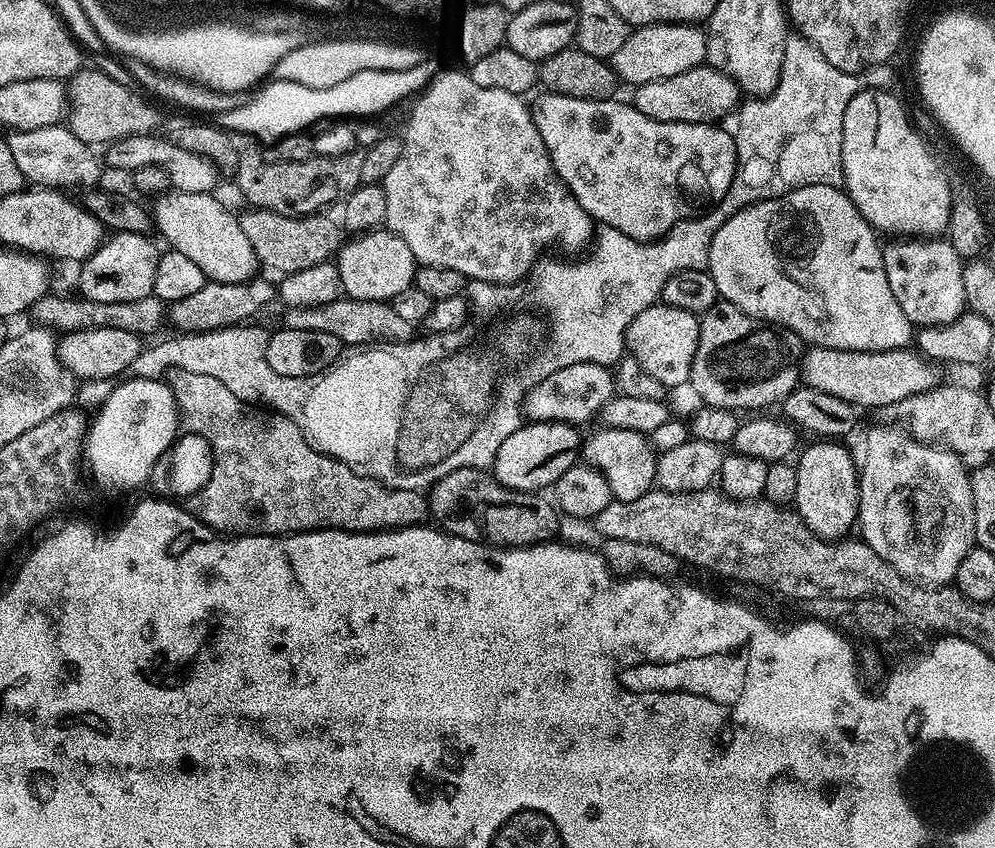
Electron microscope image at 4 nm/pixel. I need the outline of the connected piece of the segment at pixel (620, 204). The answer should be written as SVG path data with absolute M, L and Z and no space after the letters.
M544 94L534 104L534 115L554 170L570 194L578 198L578 206L597 225L622 230L624 236L635 240L647 242L667 236L678 222L689 220L719 202L736 177L736 137L715 123L652 121L631 103L623 104L620 98L583 100L555 94Z

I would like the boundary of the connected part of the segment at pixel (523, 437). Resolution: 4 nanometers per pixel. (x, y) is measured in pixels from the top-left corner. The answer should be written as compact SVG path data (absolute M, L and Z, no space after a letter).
M537 420L535 422L521 423L518 430L514 430L514 434L510 434L510 438L506 438L506 442L502 442L502 446L498 446L498 454L494 458L492 467L490 469L491 475L495 476L497 482L507 488L513 488L514 490L522 490L523 492L540 492L541 490L551 489L553 484L558 482L558 478L562 478L562 474L566 474L566 470L570 470L570 466L574 466L578 463L578 457L582 452L582 436L579 436L577 429L570 424L561 424L559 422L553 422L550 420Z

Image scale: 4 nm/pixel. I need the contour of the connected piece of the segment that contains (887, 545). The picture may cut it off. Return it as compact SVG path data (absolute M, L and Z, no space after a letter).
M900 426L872 428L864 436L864 461L858 464L860 515L858 532L864 543L900 576L925 586L948 586L955 581L958 566L971 548L977 547L974 526L974 498L969 469L955 452L943 446L915 440Z

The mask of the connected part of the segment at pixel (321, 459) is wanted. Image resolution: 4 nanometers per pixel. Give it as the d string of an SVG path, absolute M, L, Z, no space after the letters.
M179 370L171 373L170 387L176 399L176 410L178 413L178 424L185 433L200 435L209 444L212 451L212 473L209 480L198 489L192 496L187 497L186 507L193 516L197 516L207 528L215 532L229 536L288 536L291 532L313 532L319 528L333 528L343 532L390 532L393 528L414 528L423 525L429 519L428 502L425 493L420 490L394 490L387 488L383 482L371 480L368 476L358 474L349 464L335 460L325 452L316 452L307 444L306 438L298 430L293 420L287 418L275 418L263 428L252 416L244 413L244 404L231 392L229 385L218 378L210 378L206 374L190 374Z

